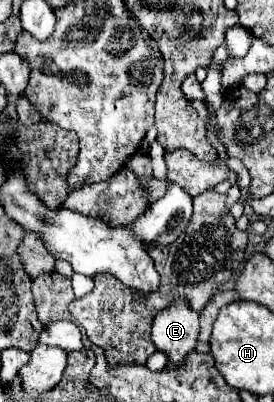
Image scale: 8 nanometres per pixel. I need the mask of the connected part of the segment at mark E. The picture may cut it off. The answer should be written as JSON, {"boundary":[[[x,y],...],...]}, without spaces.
{"boundary":[[[174,300],[168,308],[156,312],[152,322],[152,340],[158,350],[170,356],[168,366],[180,366],[198,340],[200,314],[188,308],[188,300]]]}

